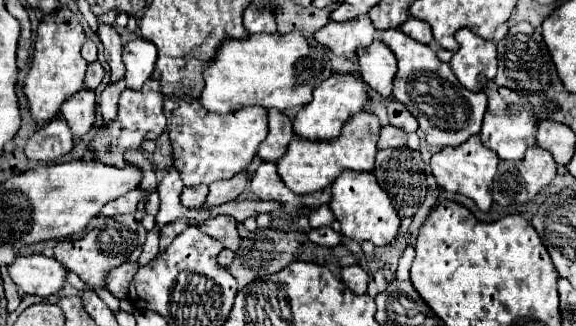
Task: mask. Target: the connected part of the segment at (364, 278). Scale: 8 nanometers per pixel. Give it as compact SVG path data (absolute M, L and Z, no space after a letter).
M359 265L343 267L343 271L341 271L341 279L343 279L343 283L345 283L355 295L363 295L363 293L367 293L369 275L367 275Z

